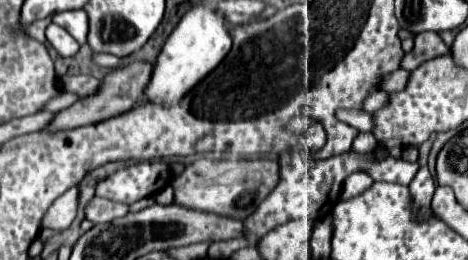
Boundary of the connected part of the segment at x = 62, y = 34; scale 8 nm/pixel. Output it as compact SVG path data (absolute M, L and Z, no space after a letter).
M51 23L47 27L47 41L57 49L59 55L63 57L73 57L79 51L79 43L61 27L57 27L55 23Z

